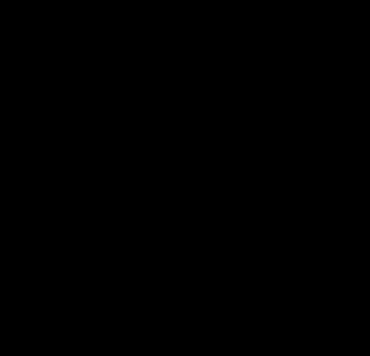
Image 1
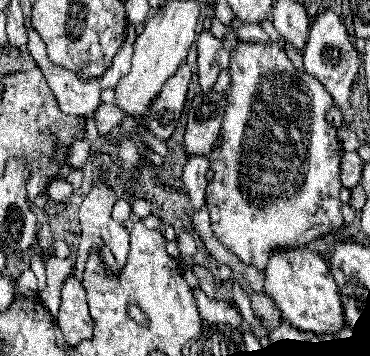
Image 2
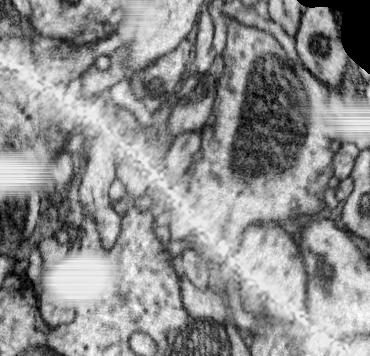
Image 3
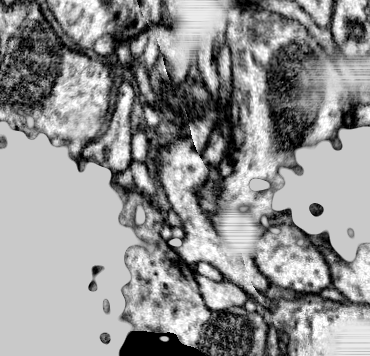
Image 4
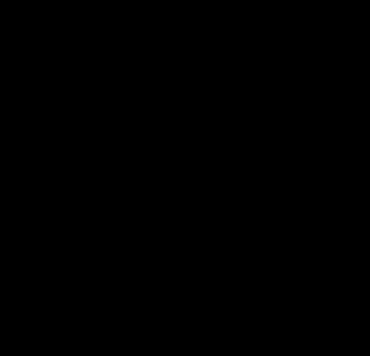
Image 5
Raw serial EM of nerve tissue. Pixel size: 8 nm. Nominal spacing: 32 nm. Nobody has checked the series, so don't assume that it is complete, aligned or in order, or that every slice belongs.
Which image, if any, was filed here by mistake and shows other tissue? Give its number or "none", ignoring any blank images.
none

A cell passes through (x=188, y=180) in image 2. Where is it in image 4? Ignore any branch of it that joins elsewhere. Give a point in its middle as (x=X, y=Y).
(x=218, y=147)

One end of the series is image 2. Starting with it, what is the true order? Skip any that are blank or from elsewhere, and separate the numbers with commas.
2, 3, 4

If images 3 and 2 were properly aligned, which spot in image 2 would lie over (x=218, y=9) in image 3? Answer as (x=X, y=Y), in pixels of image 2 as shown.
(x=217, y=29)

